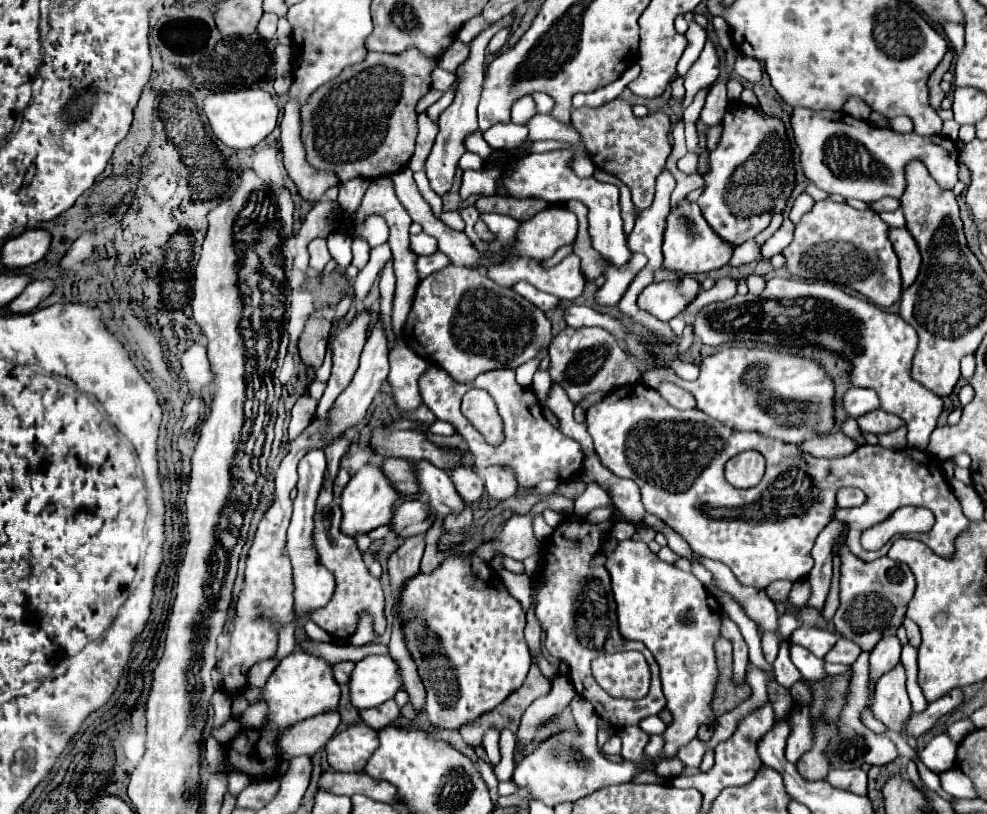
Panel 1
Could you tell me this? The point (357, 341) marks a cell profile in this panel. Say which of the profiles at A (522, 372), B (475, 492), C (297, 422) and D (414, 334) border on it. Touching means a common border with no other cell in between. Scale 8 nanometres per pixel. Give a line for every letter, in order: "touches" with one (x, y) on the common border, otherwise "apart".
A: apart
B: apart
C: touches (315, 409)
D: apart

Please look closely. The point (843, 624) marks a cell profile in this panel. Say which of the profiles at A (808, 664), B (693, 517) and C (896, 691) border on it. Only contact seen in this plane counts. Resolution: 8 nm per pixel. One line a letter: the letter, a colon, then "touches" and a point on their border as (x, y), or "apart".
A: apart
B: touches (861, 558)
C: apart

